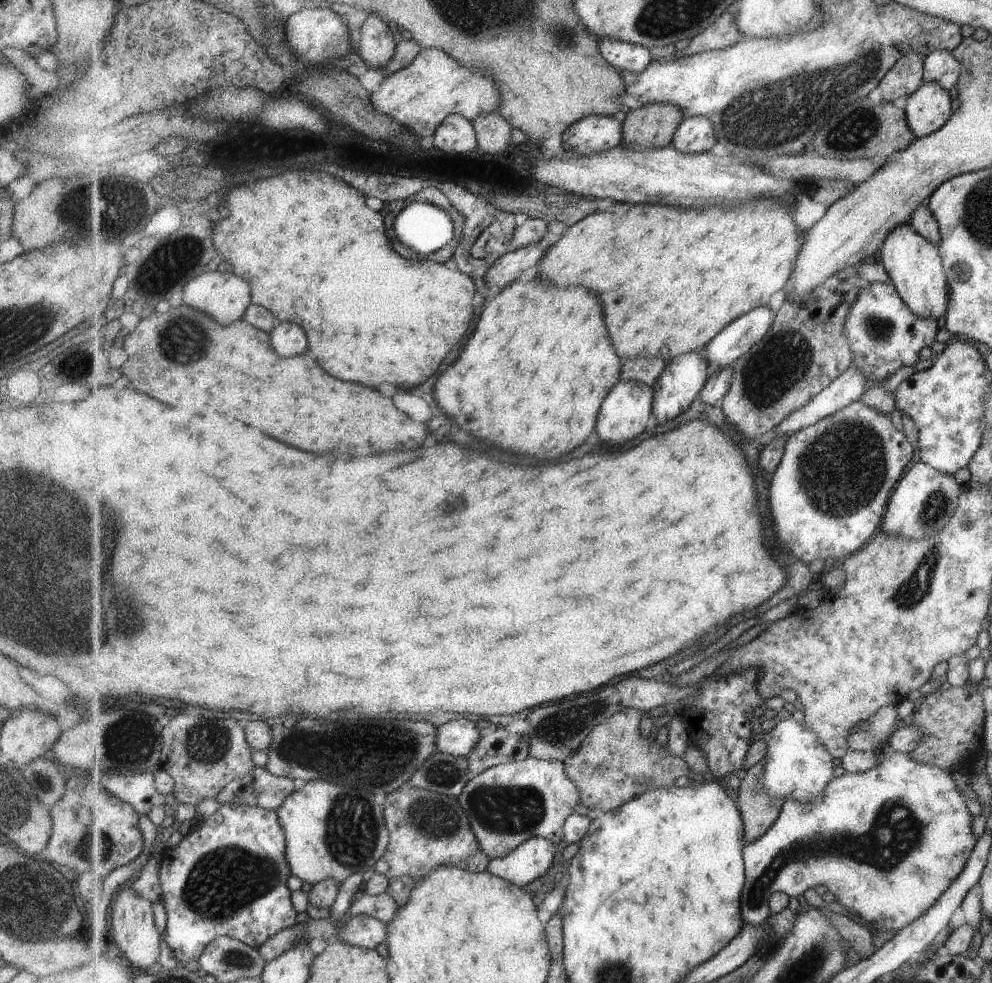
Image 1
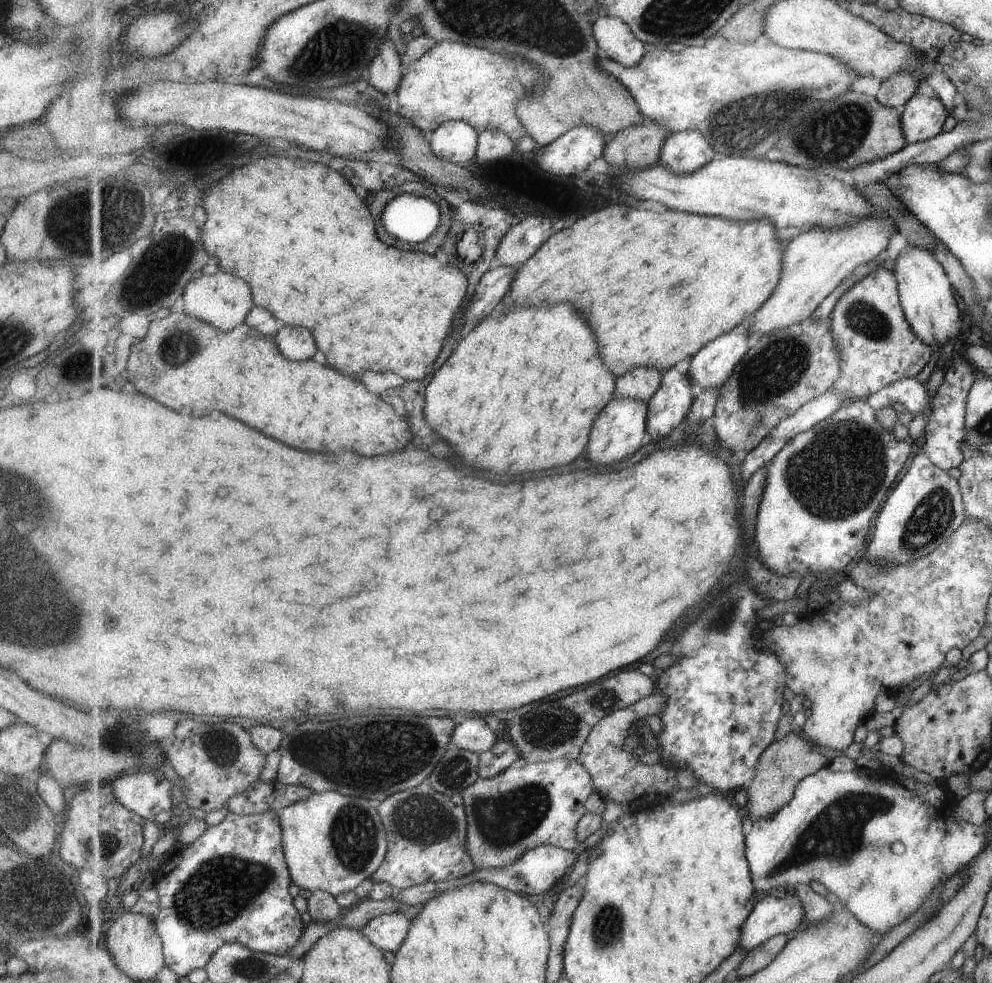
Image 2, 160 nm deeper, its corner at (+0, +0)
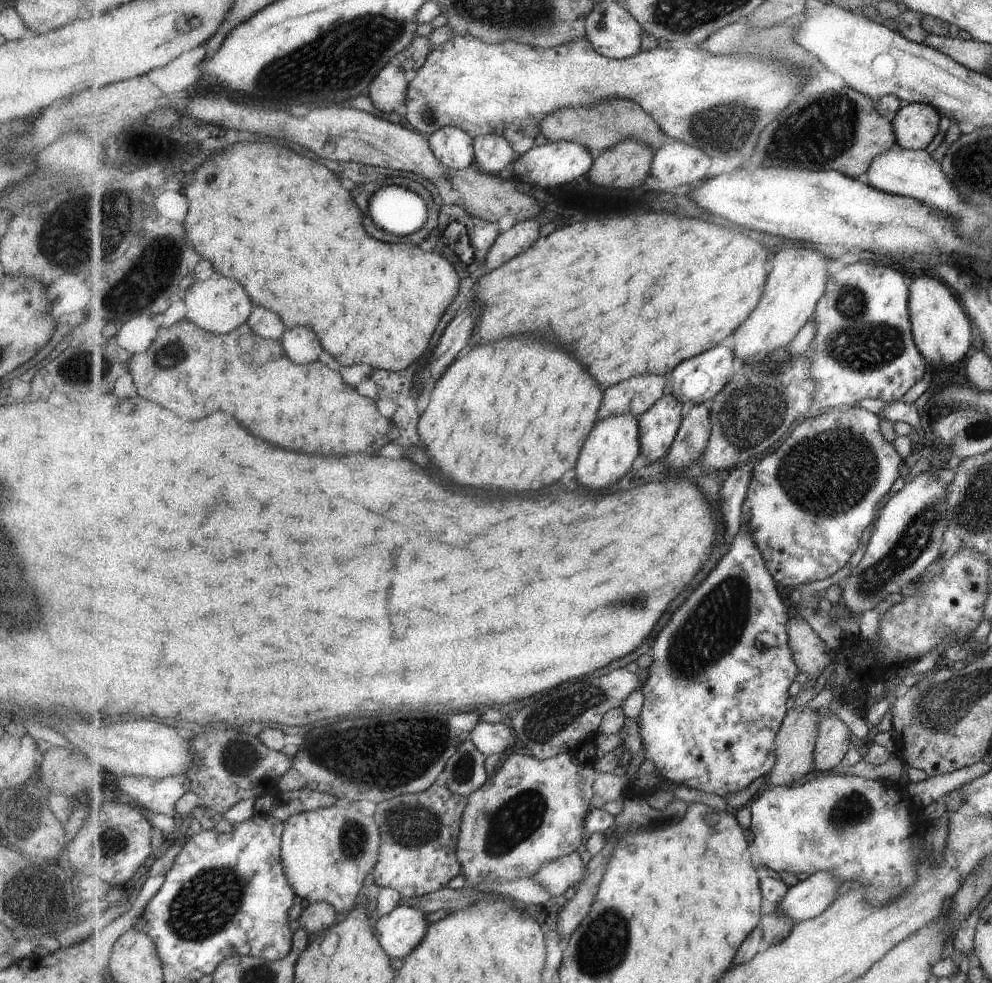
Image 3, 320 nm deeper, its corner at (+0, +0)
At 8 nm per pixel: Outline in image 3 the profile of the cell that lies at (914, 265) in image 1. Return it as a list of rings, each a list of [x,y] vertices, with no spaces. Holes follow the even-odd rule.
[[[925,275],[913,278],[910,284],[910,329],[915,346],[927,358],[930,368],[943,369],[965,356],[971,346],[971,328],[951,290],[943,282]]]

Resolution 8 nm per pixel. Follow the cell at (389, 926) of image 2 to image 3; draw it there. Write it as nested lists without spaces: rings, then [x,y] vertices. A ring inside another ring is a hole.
[[[400,904],[388,915],[374,917],[375,932],[392,958],[404,960],[427,936],[430,923],[422,910]]]

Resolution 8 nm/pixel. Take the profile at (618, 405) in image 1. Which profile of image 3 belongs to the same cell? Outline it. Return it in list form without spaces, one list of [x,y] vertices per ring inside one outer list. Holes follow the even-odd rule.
[[[632,414],[613,415],[597,422],[577,464],[577,478],[583,486],[589,486],[591,490],[605,490],[619,482],[627,472],[633,472],[642,460],[642,432],[639,422],[639,417]]]

